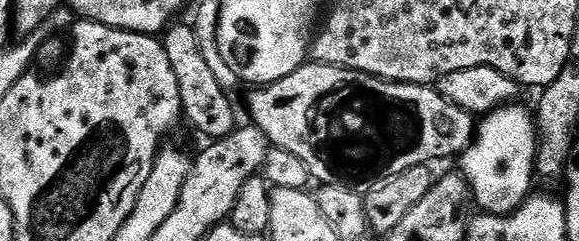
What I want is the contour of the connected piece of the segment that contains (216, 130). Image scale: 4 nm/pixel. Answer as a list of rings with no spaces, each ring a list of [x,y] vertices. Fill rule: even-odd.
[[[176,21],[163,32],[162,42],[166,49],[166,57],[170,60],[170,66],[174,68],[174,77],[178,80],[178,97],[183,122],[189,123],[200,135],[205,135],[205,140],[215,141],[226,137],[236,130],[238,120],[236,111],[232,108],[229,92],[214,77],[213,71],[202,58],[202,52],[198,46],[198,37],[194,37],[194,29],[191,22]]]

